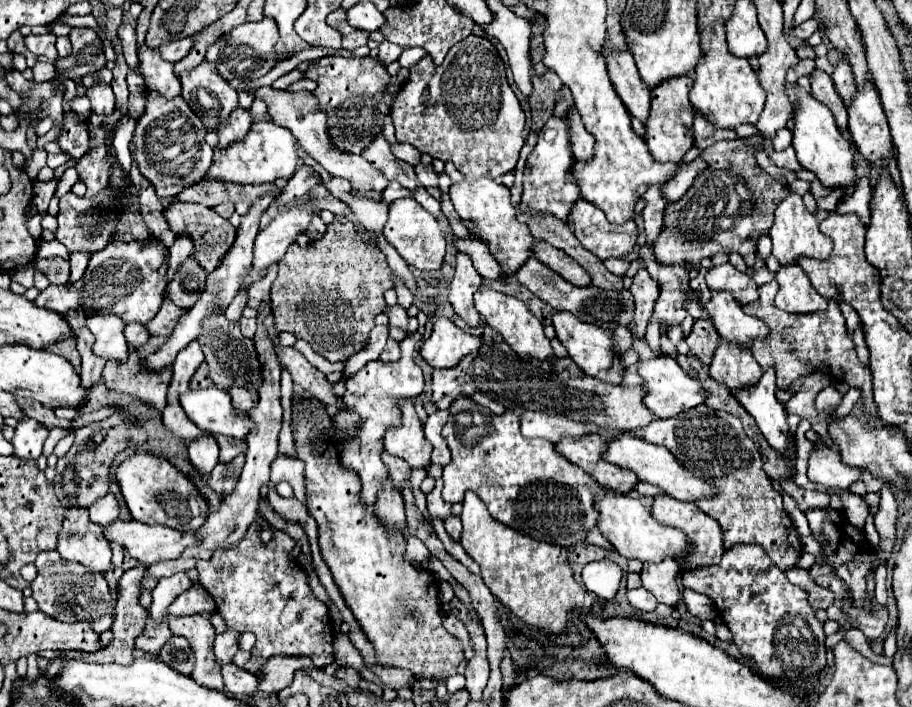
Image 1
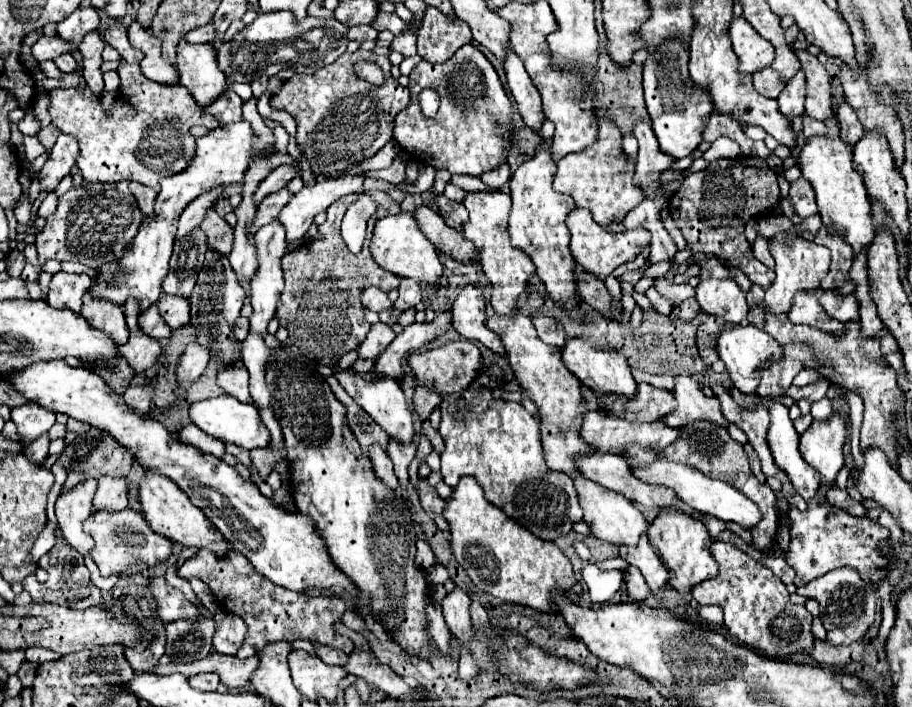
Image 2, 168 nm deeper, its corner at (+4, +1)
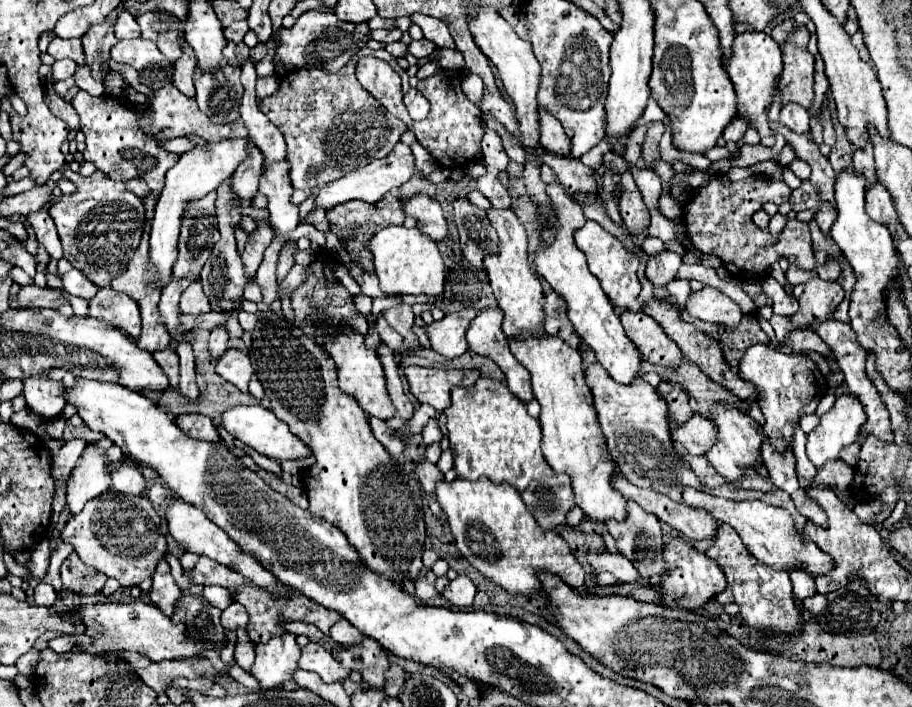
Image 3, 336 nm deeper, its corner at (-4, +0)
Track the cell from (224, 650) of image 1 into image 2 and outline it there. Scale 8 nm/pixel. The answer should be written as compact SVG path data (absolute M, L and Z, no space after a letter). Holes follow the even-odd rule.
M201 673L195 677L189 677L189 685L199 691L217 691L219 675L217 673Z

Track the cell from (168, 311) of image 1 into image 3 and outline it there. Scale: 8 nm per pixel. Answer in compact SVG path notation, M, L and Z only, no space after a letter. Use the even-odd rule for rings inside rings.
M193 282L183 294L181 294L181 312L183 314L205 314L211 312L211 304L207 300L207 296L203 294L201 282Z

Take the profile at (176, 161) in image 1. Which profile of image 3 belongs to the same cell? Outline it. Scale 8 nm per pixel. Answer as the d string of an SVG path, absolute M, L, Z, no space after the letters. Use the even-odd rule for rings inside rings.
M173 84L163 86L153 98L149 98L149 110L153 110L151 118L145 118L145 112L133 108L131 104L119 104L105 94L93 98L85 90L79 90L71 104L81 118L79 130L85 134L87 146L83 150L83 158L93 162L105 176L111 176L111 180L127 182L131 178L145 178L149 188L157 194L163 190L165 172L179 160L179 156L163 152L159 142L185 136L185 132L235 132L235 138L247 138L247 128L241 118L223 126L213 124L197 108L195 100L181 94Z

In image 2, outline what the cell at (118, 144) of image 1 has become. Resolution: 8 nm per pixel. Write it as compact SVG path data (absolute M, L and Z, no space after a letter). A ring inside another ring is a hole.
M119 181L119 183L83 183L81 187L73 187L67 193L63 193L59 197L57 203L57 211L55 215L47 217L47 225L43 229L41 235L37 235L37 253L39 253L39 265L27 263L21 279L23 281L37 281L41 271L43 271L43 263L49 259L57 259L57 261L79 261L91 269L99 269L103 263L117 259L123 253L123 247L137 235L137 229L143 221L143 213L139 211L135 197L131 195L127 181Z

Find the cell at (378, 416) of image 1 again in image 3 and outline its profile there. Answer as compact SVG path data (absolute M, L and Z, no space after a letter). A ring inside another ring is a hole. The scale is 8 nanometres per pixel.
M465 308L461 312L445 316L439 322L425 326L425 332L431 340L431 348L435 352L445 352L447 358L461 356L467 350L465 332L477 314L479 314L477 308Z

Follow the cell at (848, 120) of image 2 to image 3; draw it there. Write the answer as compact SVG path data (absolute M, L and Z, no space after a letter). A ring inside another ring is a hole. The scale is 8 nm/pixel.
M867 142L865 148L861 150L855 150L855 156L853 156L853 168L857 174L865 176L867 180L867 186L873 186L877 176L875 176L875 162L873 162L873 144Z

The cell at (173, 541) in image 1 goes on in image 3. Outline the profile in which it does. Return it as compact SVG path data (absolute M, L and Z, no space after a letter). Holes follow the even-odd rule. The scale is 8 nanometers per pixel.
M107 490L101 496L93 498L91 502L85 504L85 508L79 514L73 514L69 518L69 522L65 524L63 532L61 532L61 540L71 544L75 554L89 566L97 568L99 572L103 572L109 578L119 580L119 584L123 588L131 588L131 586L139 586L145 578L151 578L155 572L155 564L165 556L167 552L167 542L163 534L153 534L151 532L151 500L141 496L131 496L131 494L123 494L123 492L113 492Z

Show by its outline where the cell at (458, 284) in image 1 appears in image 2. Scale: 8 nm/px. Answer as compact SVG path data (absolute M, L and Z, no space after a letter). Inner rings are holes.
M469 283L461 287L453 303L451 315L453 315L453 327L457 329L459 335L463 335L465 339L481 341L495 353L505 355L499 335L485 327L485 297L477 285Z

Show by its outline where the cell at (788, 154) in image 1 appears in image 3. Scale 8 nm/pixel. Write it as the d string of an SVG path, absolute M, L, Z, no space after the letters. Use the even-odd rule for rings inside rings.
M733 120L727 128L725 128L725 132L723 132L723 138L725 140L739 140L739 138L743 138L745 136L745 130L749 128L749 124L747 122L741 122L741 120Z

